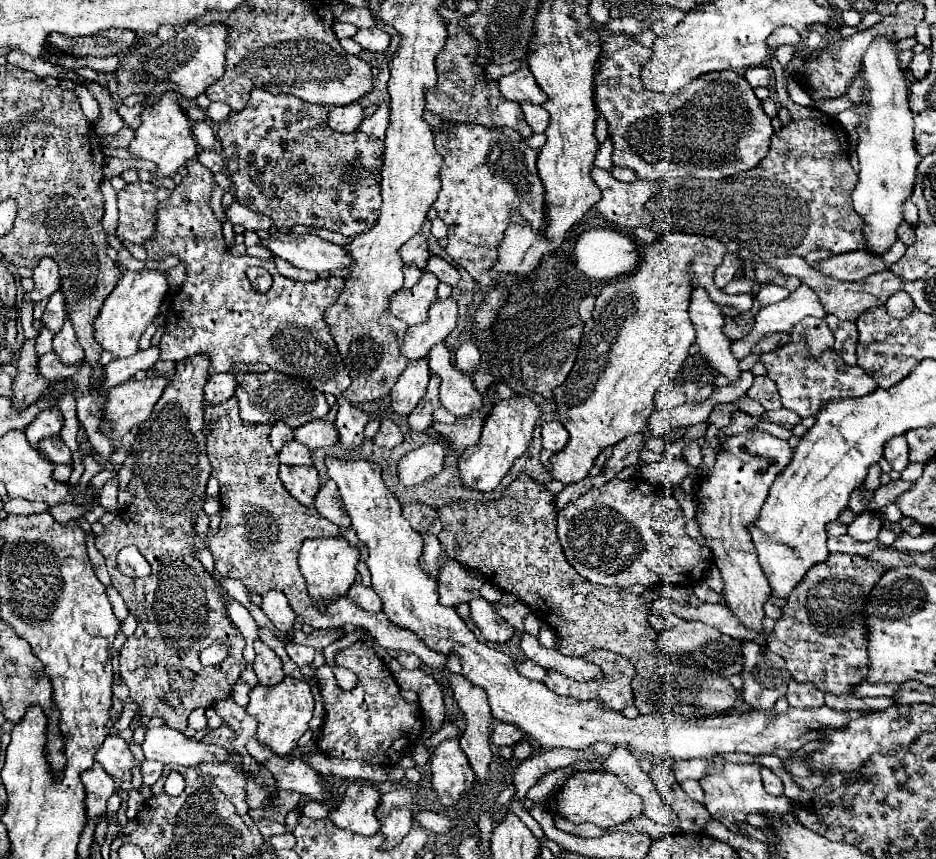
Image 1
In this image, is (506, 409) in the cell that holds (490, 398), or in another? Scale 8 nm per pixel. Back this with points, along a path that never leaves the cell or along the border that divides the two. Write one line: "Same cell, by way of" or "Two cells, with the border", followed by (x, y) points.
Two cells, with the border (459, 456), (469, 446), (474, 446), (479, 441), (486, 417), (492, 413), (493, 406), (498, 399)

